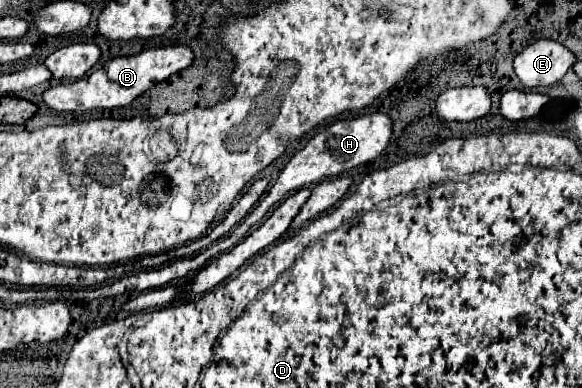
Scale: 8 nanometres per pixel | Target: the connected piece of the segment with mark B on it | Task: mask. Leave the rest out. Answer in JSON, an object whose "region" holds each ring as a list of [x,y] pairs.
{"region":[[[182,45],[148,49],[148,51],[142,51],[132,57],[116,57],[116,59],[108,61],[108,67],[96,69],[74,83],[64,83],[64,85],[48,89],[44,93],[44,101],[48,107],[52,107],[56,111],[76,111],[76,113],[92,111],[92,109],[126,107],[134,99],[138,99],[142,93],[146,93],[150,87],[154,87],[156,83],[190,67],[192,61],[194,61],[194,53]]]}

